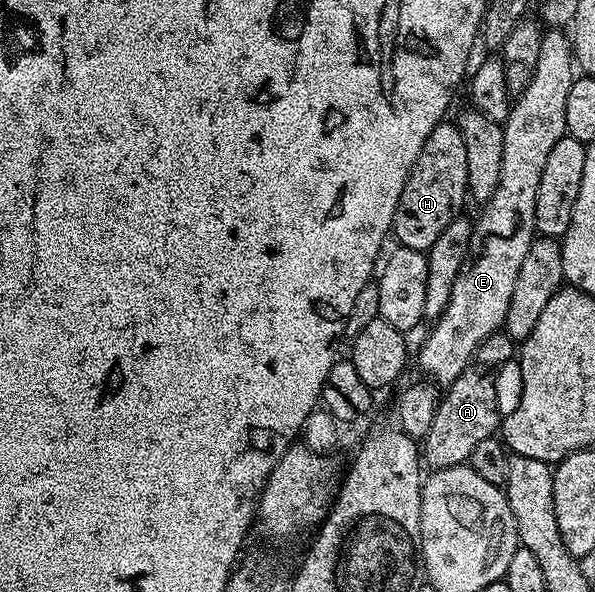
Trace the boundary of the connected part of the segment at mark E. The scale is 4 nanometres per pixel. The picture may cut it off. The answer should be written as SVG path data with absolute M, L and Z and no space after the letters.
M551 30L544 35L537 70L533 70L529 86L525 86L520 96L514 97L509 118L503 124L501 178L497 190L482 205L479 221L474 221L471 253L457 274L457 282L453 282L449 306L434 321L432 328L435 329L424 338L419 348L419 368L428 372L432 376L428 377L436 385L452 384L467 369L482 340L489 339L503 328L521 262L525 262L525 254L529 254L529 246L537 238L535 211L541 170L545 170L549 150L567 135L565 102L569 99L569 86L577 79L573 44L563 34Z

